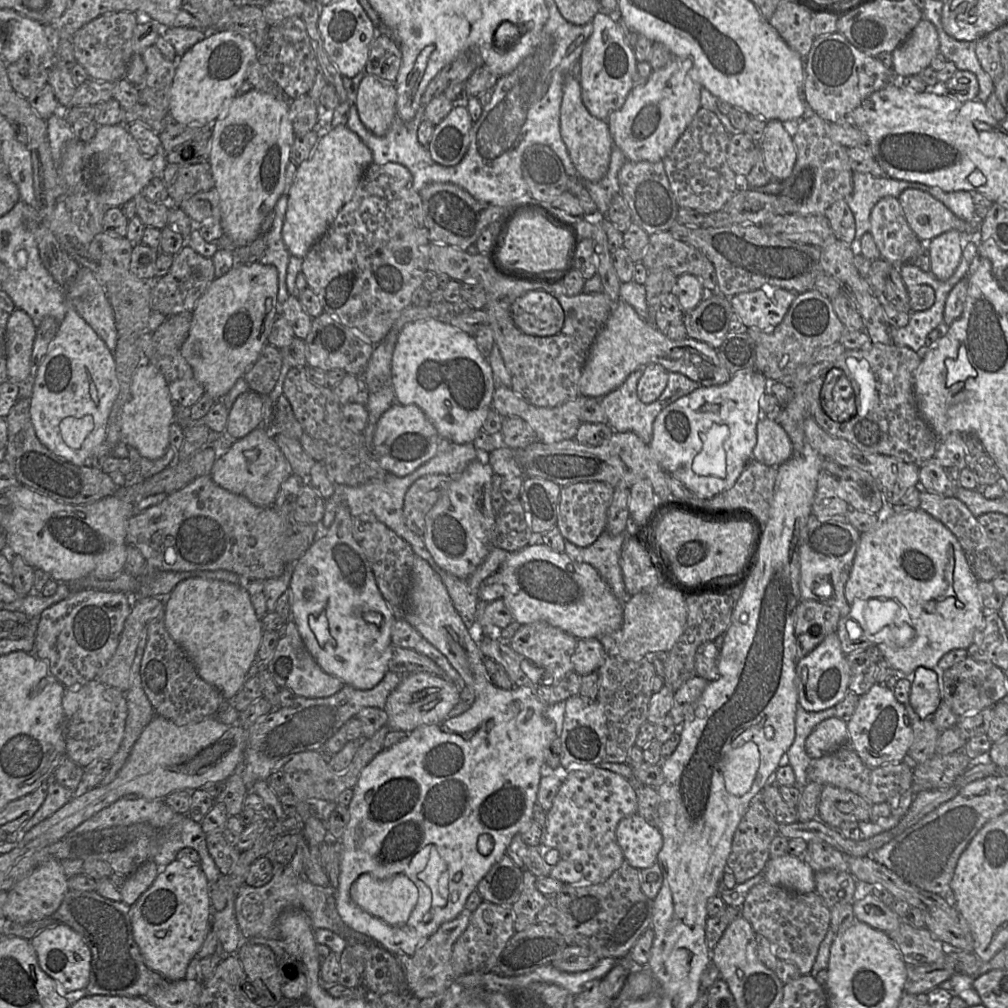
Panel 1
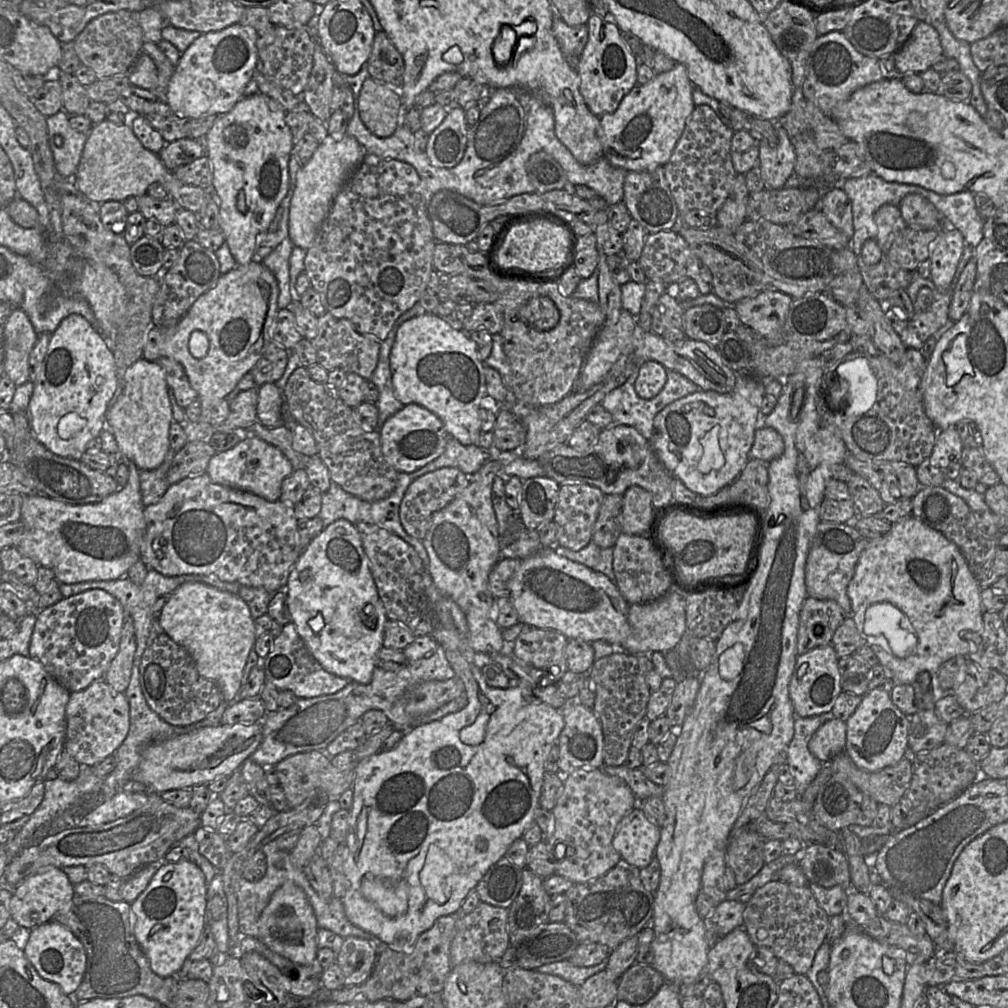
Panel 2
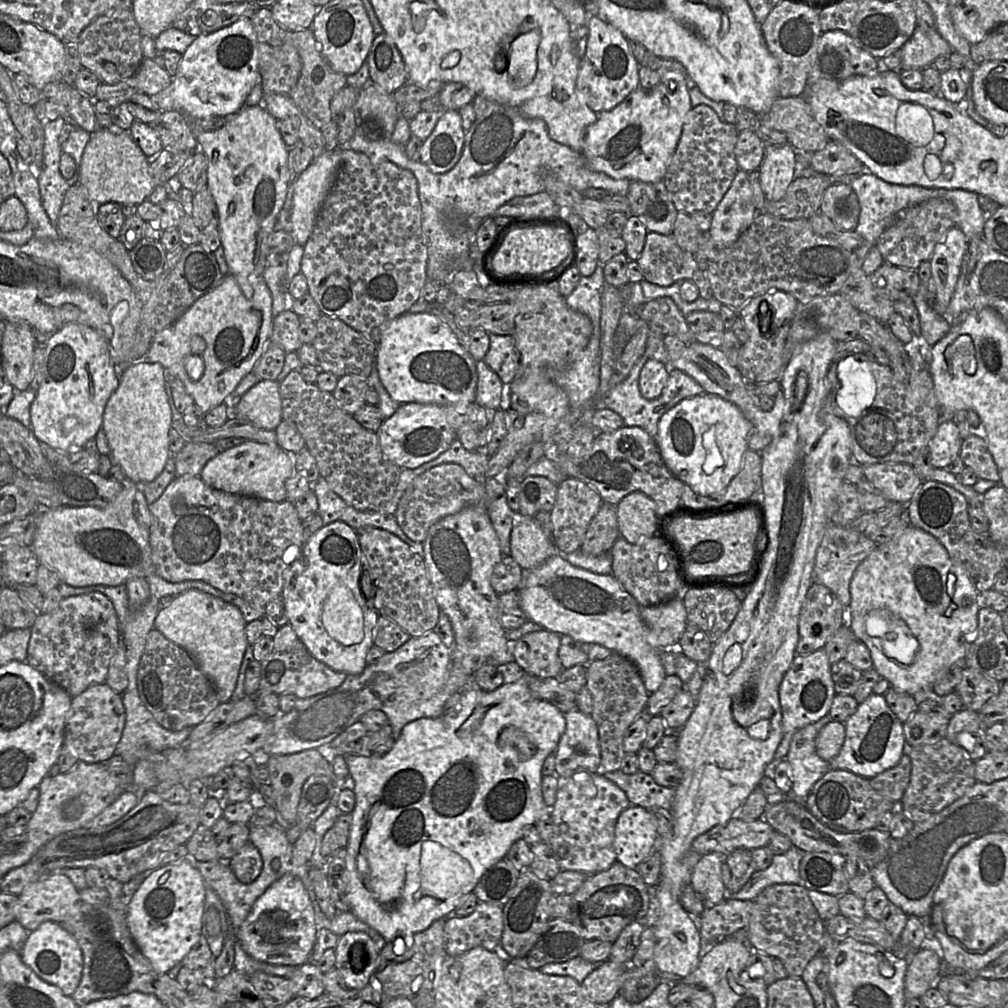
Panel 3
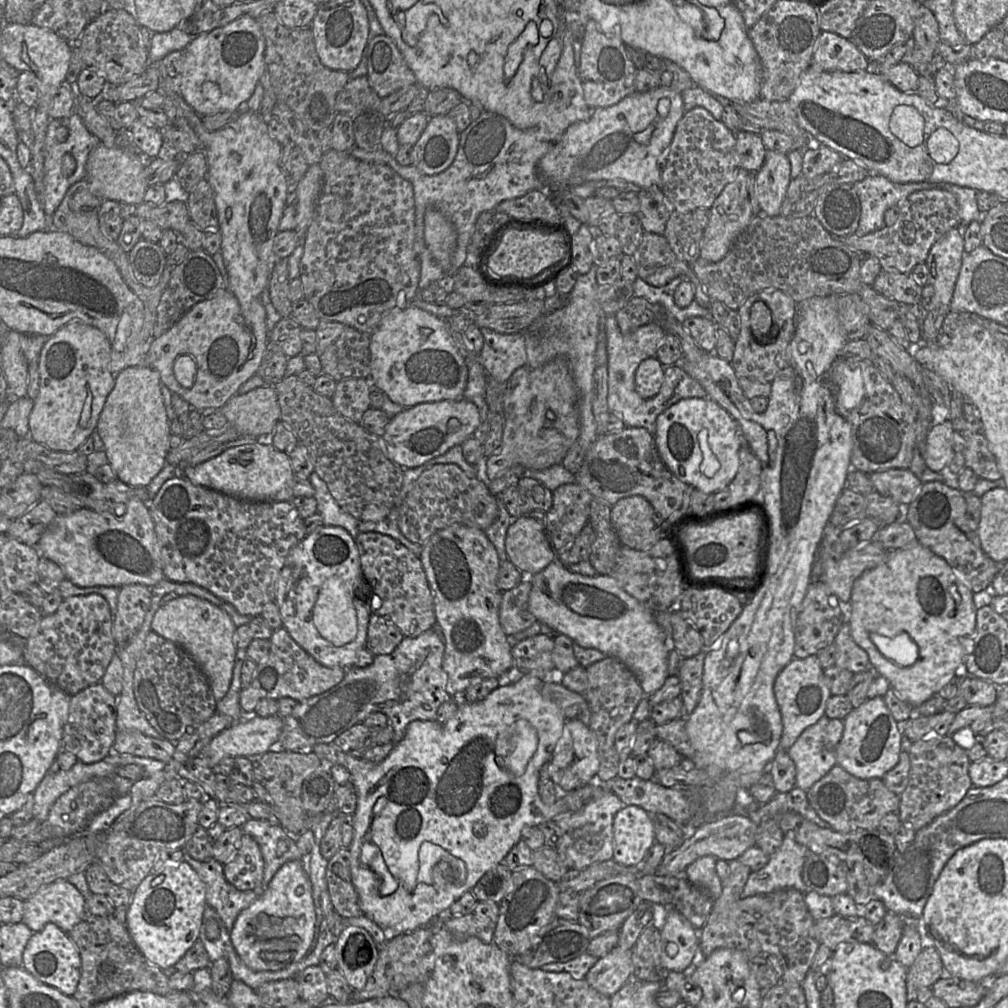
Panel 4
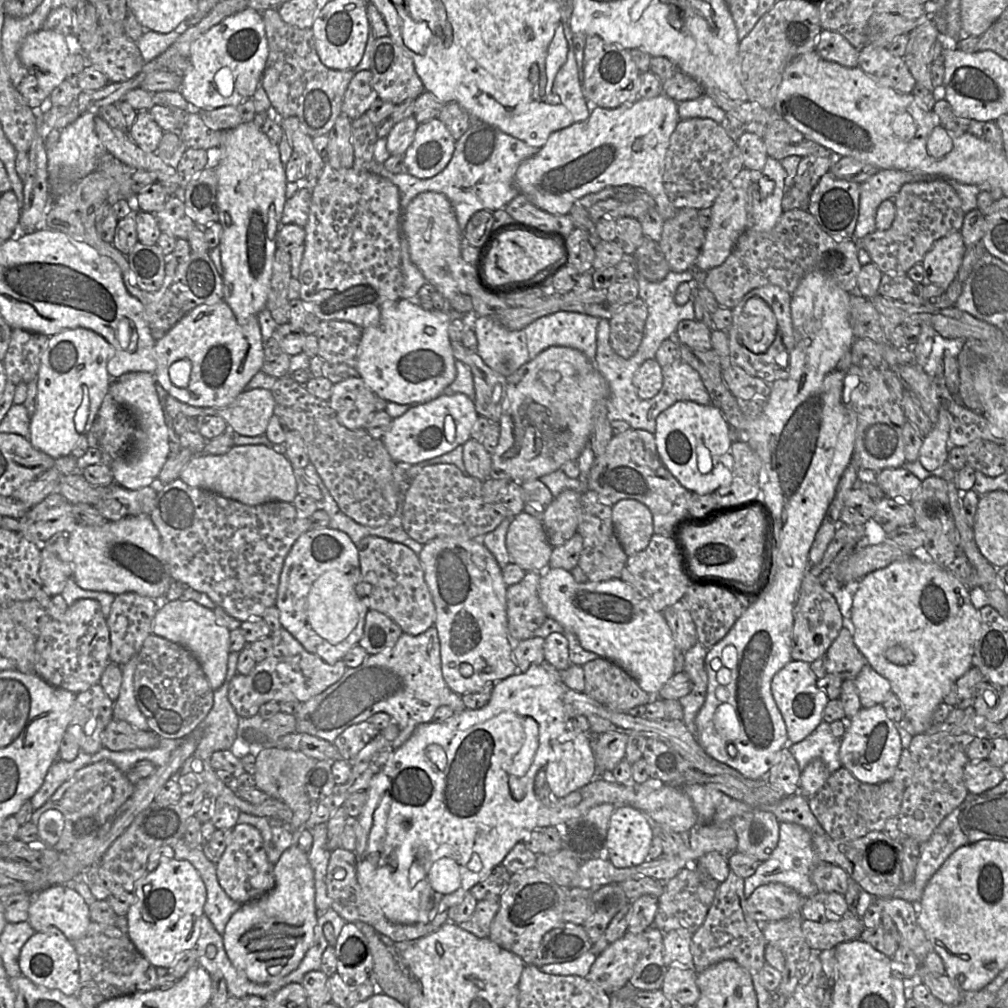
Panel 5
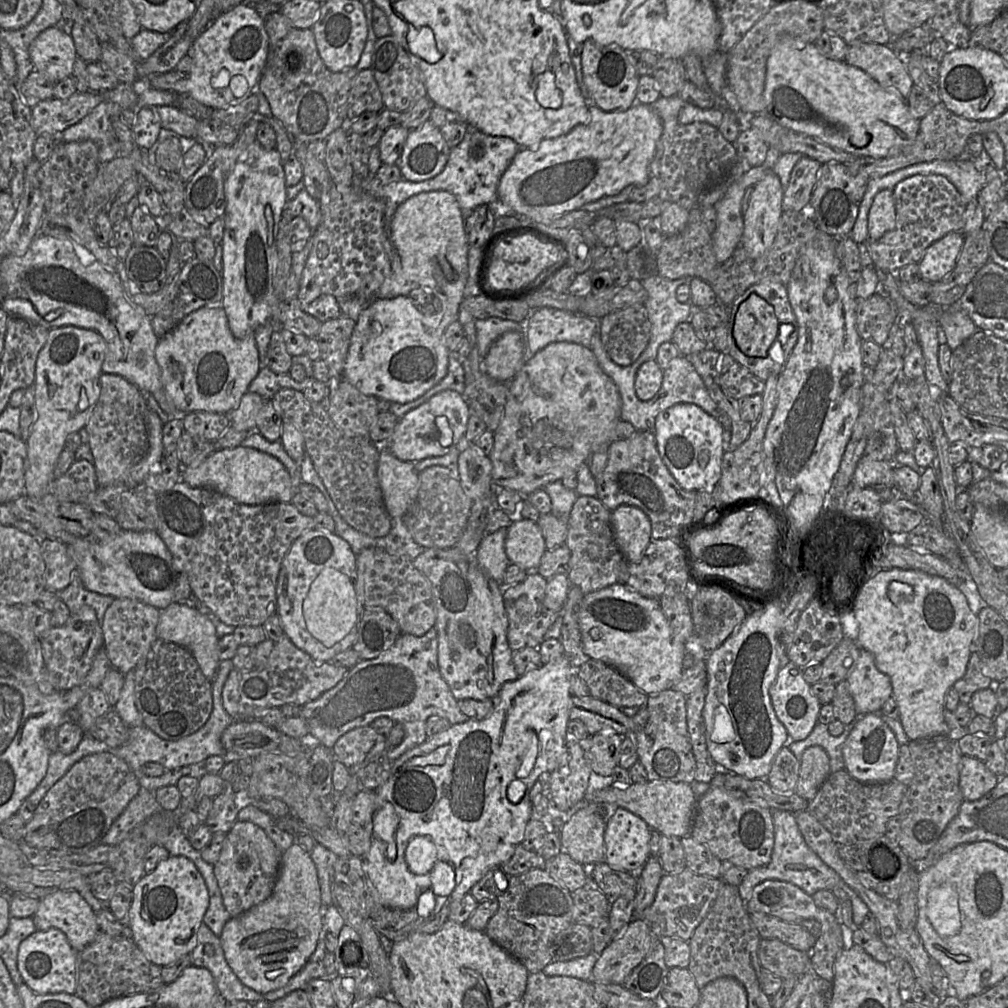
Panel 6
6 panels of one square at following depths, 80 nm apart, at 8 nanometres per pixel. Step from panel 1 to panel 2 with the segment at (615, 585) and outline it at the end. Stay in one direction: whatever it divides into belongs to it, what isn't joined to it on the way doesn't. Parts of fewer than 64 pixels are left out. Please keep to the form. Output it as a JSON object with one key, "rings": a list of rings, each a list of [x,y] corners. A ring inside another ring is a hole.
{"rings":[[[591,540],[587,546],[578,551],[560,546],[553,550],[557,553],[561,553],[561,555],[571,561],[583,564],[594,571],[603,573],[615,583],[613,549],[613,547],[600,548]]]}

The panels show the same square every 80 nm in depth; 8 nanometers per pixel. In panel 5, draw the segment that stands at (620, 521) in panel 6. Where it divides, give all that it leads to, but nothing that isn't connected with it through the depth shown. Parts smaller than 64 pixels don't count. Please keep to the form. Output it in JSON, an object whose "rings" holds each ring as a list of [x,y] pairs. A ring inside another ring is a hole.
{"rings":[[[623,499],[614,504],[612,521],[627,556],[643,551],[654,534],[650,509],[635,499]]]}

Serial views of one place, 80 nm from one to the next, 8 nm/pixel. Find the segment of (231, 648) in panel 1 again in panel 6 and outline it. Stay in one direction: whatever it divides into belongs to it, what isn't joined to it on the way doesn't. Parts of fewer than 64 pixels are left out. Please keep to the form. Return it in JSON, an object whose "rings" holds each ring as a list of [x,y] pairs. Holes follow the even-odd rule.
{"rings":[[[173,602],[160,612],[159,622],[156,627],[157,637],[173,642],[190,651],[204,676],[211,682],[216,677],[221,662],[217,648],[220,638],[216,634],[213,623],[199,612],[194,605]]]}

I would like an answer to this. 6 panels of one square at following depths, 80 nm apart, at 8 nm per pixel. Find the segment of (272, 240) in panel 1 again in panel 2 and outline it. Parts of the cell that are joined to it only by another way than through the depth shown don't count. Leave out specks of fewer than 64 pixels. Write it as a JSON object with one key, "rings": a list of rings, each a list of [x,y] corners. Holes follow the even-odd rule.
{"rings":[[[288,189],[286,196],[280,203],[283,215],[280,220],[276,234],[280,237],[280,244],[262,260],[262,264],[267,267],[275,276],[279,288],[277,307],[286,308],[292,301],[289,292],[289,259],[294,247],[288,234],[289,207],[294,193],[294,189]]]}

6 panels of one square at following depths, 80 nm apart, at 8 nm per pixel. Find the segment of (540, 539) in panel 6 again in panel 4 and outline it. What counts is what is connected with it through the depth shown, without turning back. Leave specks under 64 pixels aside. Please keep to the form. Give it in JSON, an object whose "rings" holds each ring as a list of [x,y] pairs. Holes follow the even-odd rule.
{"rings":[[[529,515],[513,519],[505,548],[508,560],[526,576],[542,571],[557,557],[544,526]]]}

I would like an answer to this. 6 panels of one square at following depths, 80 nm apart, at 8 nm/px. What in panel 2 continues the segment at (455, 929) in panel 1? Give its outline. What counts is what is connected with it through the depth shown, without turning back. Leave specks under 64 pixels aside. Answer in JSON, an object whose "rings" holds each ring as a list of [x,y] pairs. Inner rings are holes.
{"rings":[[[460,914],[438,918],[433,926],[419,935],[410,954],[395,952],[387,945],[377,950],[378,956],[370,977],[362,984],[331,991],[330,1002],[351,1003],[380,1000],[406,1001],[415,997],[440,994],[452,967],[449,961],[450,944],[454,937],[455,923]]]}

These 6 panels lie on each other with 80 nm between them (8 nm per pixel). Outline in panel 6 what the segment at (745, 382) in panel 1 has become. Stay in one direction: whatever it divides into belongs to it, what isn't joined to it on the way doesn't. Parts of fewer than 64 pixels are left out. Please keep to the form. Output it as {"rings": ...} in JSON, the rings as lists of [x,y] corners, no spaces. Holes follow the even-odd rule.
{"rings":[[[679,403],[661,412],[656,417],[656,444],[660,457],[675,478],[686,491],[713,489],[722,475],[724,428],[701,407],[693,403]],[[703,450],[709,451],[709,462],[705,468],[699,465],[699,456]]]}

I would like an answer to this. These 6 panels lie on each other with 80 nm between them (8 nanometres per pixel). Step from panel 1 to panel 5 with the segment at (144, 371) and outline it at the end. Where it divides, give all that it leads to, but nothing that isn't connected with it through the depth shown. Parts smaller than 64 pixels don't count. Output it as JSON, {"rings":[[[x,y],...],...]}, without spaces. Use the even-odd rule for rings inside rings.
{"rings":[[[139,371],[113,378],[109,386],[108,393],[134,421],[133,437],[128,449],[110,463],[114,482],[130,490],[151,486],[156,489],[156,479],[169,456],[168,427],[156,390],[157,383],[154,373]]]}

